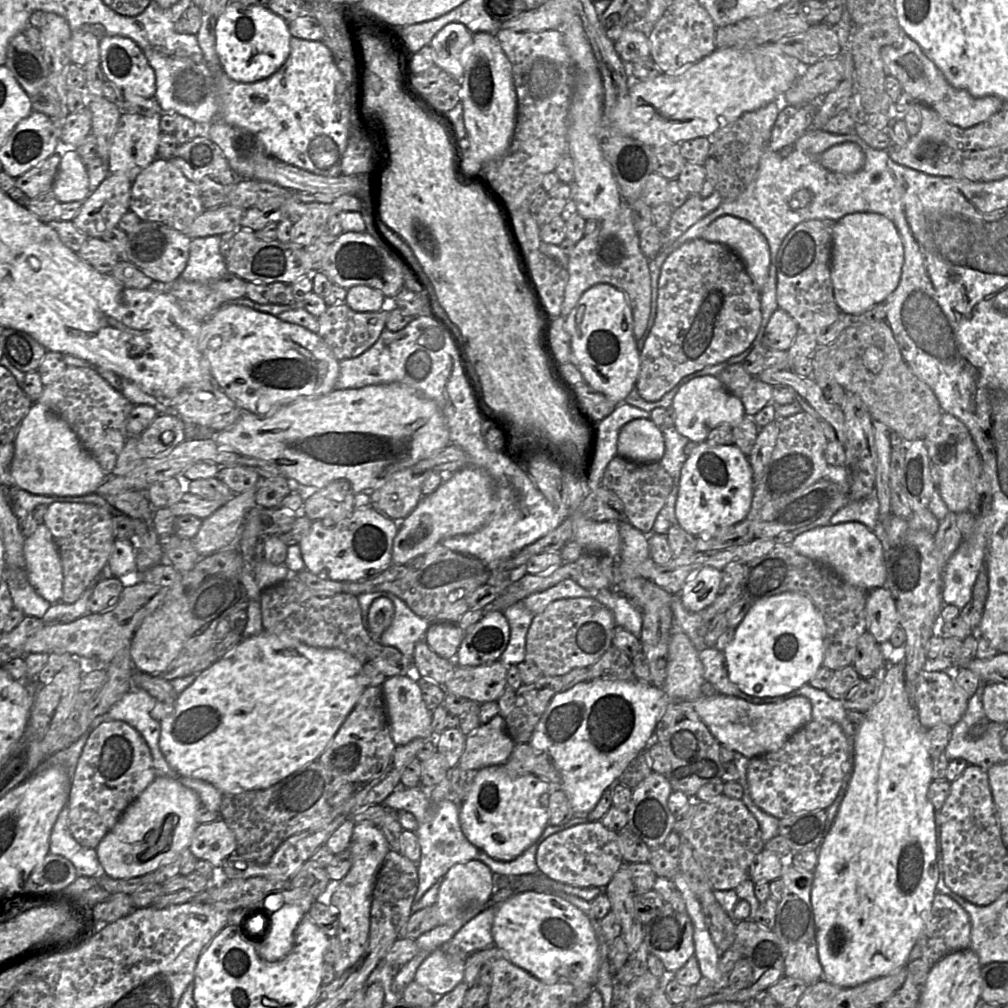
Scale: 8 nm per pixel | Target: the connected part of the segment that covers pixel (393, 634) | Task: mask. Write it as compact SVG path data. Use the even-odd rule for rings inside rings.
M372 592L357 596L366 628L369 608L379 597L388 598L394 606L393 620L379 638L379 643L383 646L392 646L398 649L404 657L413 659L416 644L425 639L426 632L432 623L416 615L396 595L390 592Z

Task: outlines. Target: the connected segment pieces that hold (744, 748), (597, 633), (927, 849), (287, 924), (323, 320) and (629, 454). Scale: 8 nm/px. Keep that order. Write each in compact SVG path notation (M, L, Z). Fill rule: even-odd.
M719 694L701 696L692 701L692 704L721 745L743 754L748 759L781 749L797 730L812 721L811 702L804 696L756 705L740 698Z
M594 597L560 599L534 615L526 637L525 661L534 663L545 676L564 676L575 668L590 667L610 648L616 627L613 613Z
M900 662L887 665L880 686L878 701L865 712L865 719L856 729L854 756L852 760L852 779L841 803L838 815L828 834L818 848L818 860L813 871L811 906L816 930L817 953L823 969L823 979L836 986L852 988L867 981L887 976L906 967L908 955L925 928L931 912L932 902L937 893L938 866L936 861L936 811L929 799L928 789L931 783L932 763L928 750L924 746L926 729L922 727L917 710L913 705L906 687L904 667Z
M285 905L266 915L265 923L254 936L261 936L258 942L261 958L274 962L286 956L293 947L295 929L304 916L305 913L294 905Z
M345 303L328 306L318 318L318 335L339 360L355 358L368 350L378 340L386 326L390 311L355 312Z
M650 418L626 423L618 437L618 455L634 463L659 462L665 453L662 428Z

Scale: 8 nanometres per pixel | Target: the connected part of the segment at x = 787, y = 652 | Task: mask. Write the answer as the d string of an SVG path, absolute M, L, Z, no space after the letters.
M784 592L753 604L735 628L733 640L724 649L729 680L743 693L755 697L785 696L804 684L822 666L825 653L825 623L820 611L805 595Z

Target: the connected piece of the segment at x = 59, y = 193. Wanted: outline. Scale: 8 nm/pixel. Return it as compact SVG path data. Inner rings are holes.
M64 148L52 191L60 203L85 201L90 195L87 166L75 148Z

